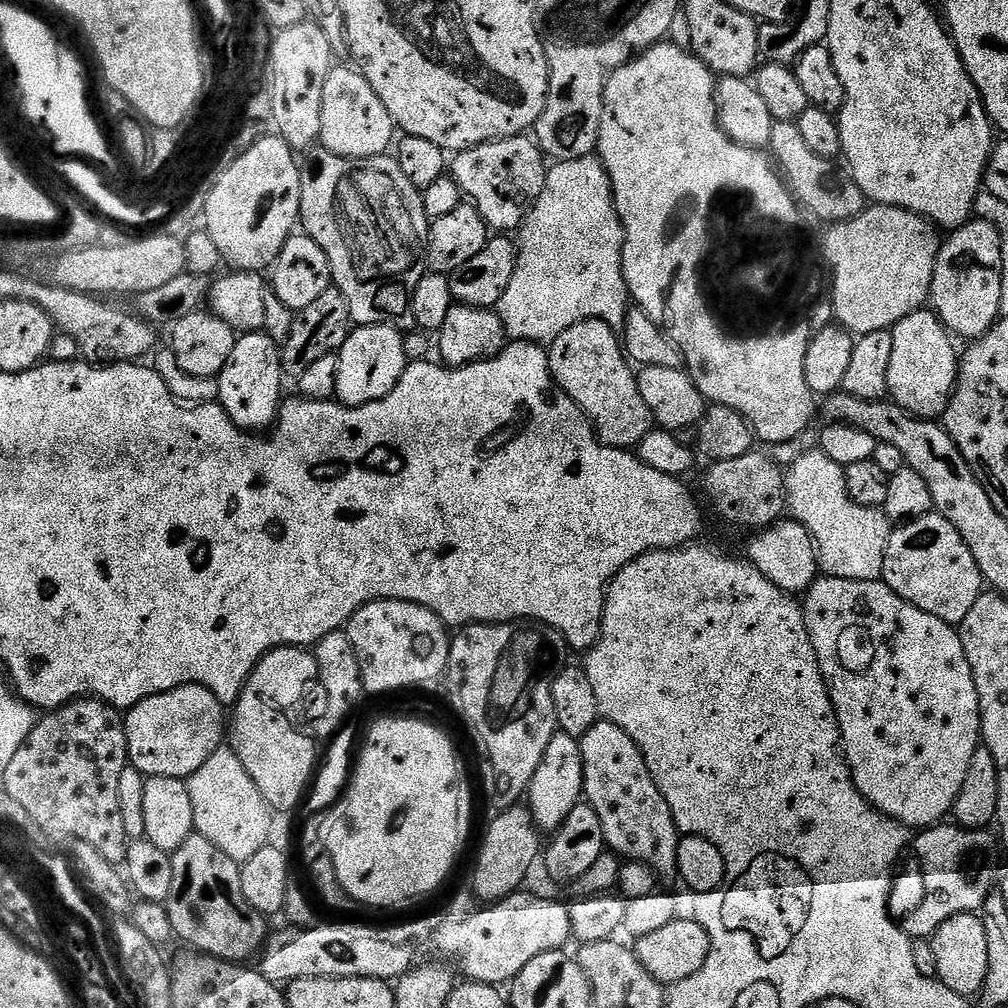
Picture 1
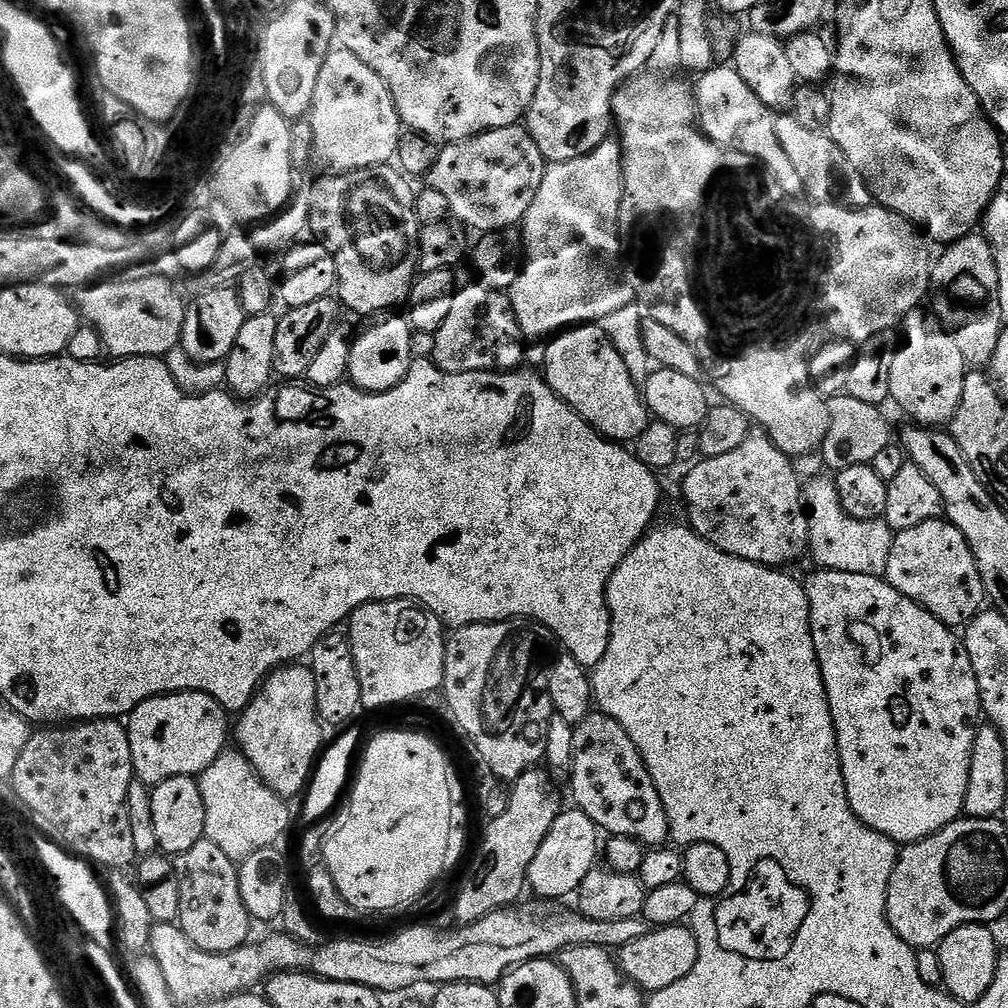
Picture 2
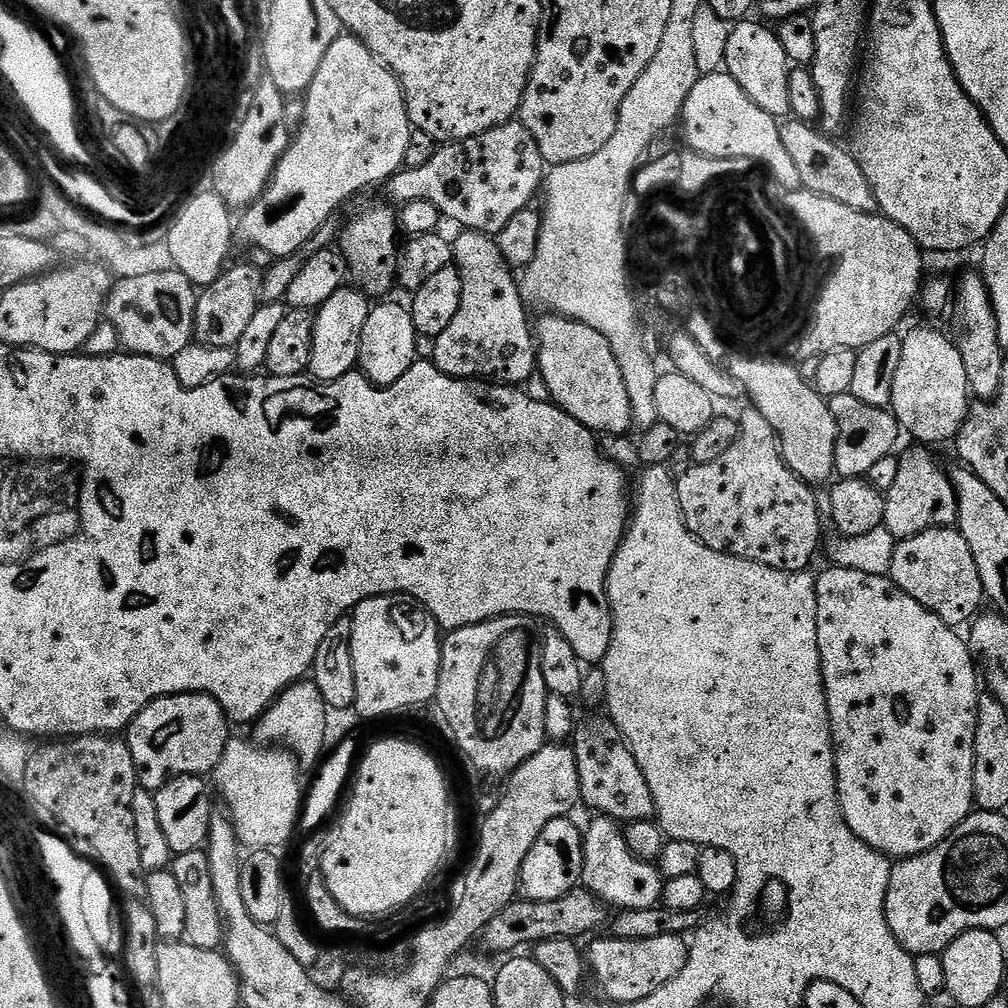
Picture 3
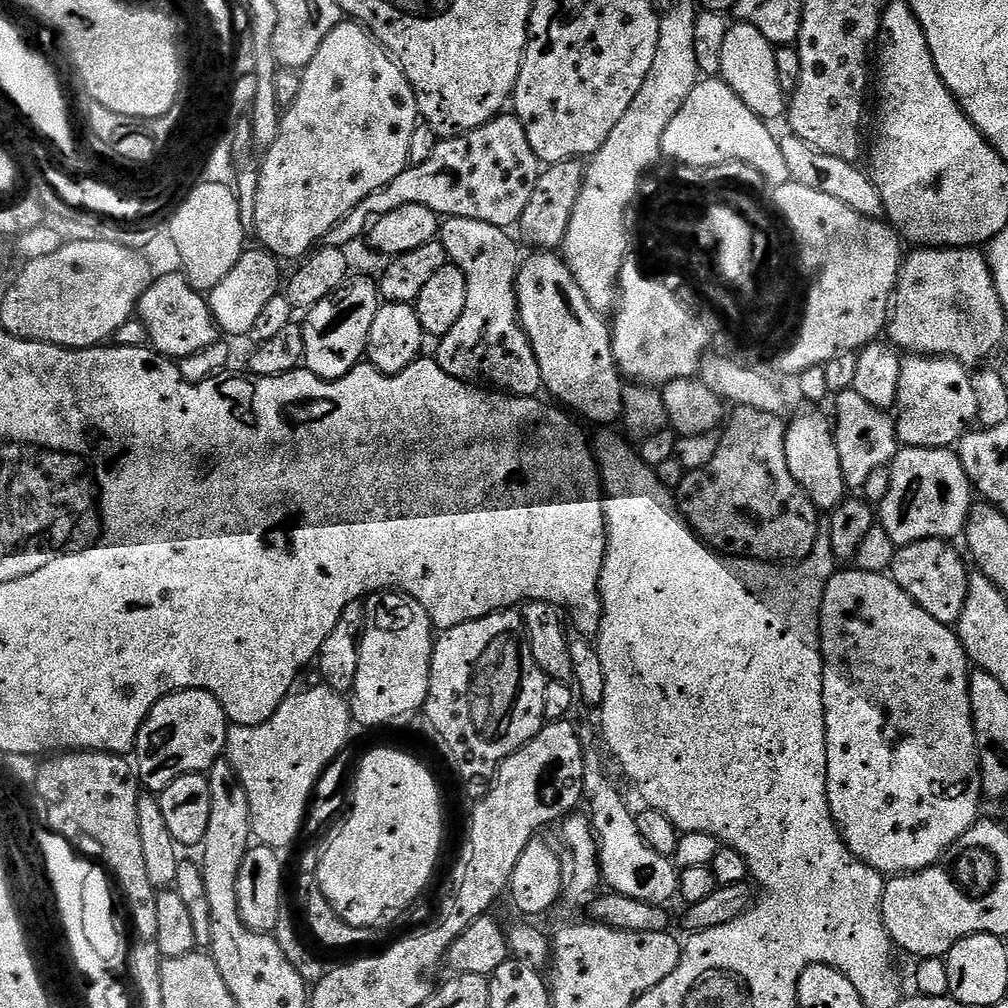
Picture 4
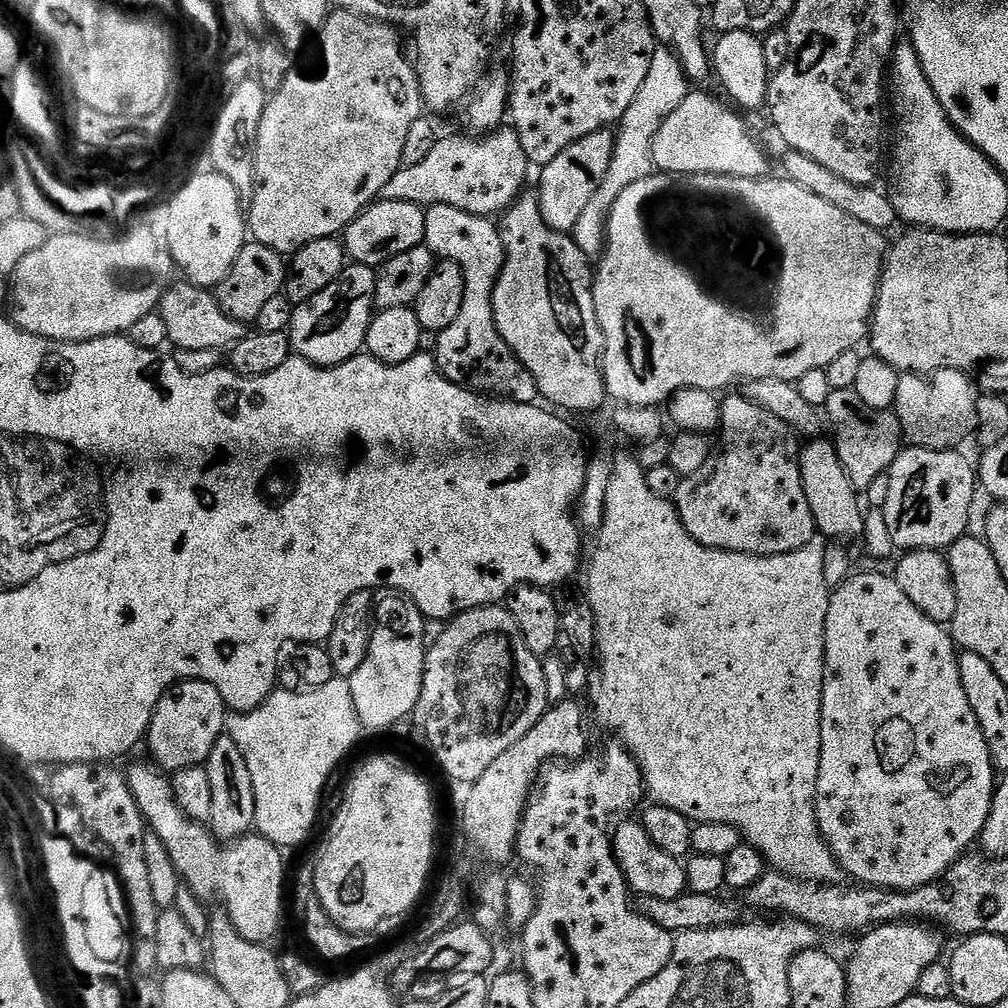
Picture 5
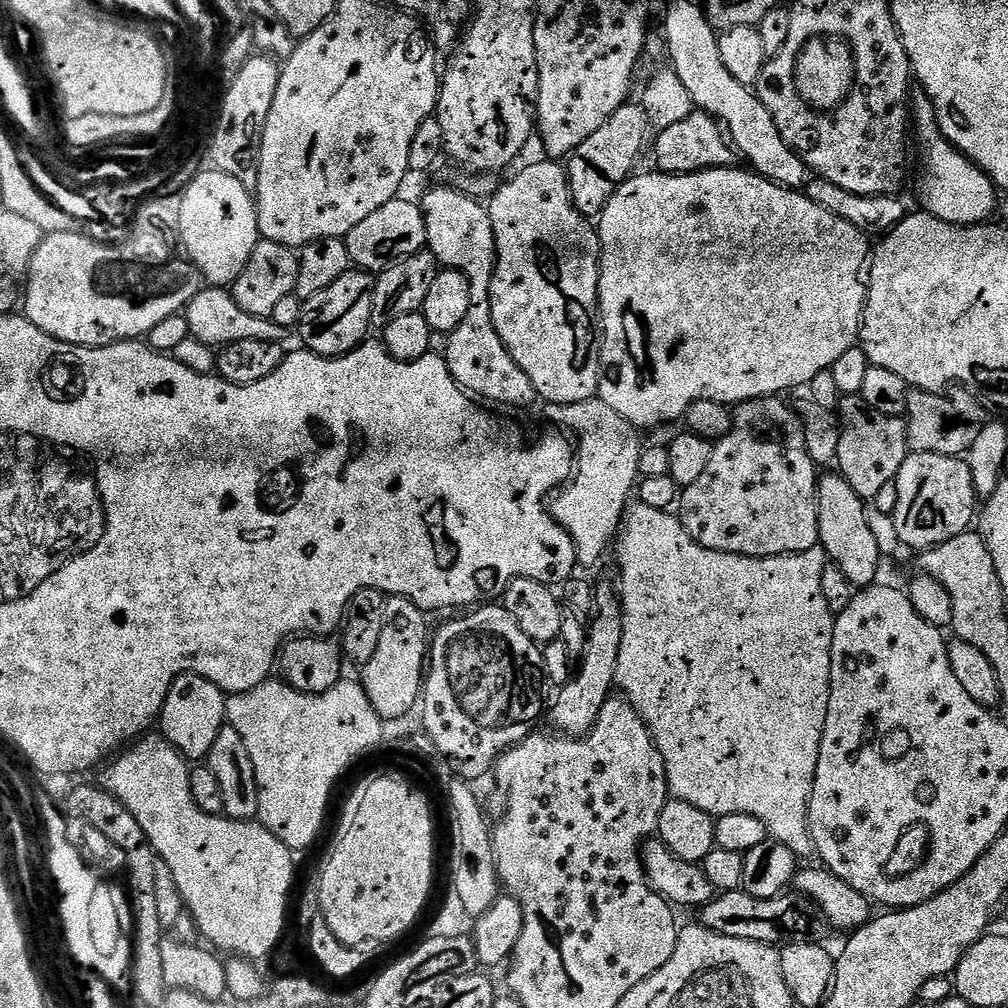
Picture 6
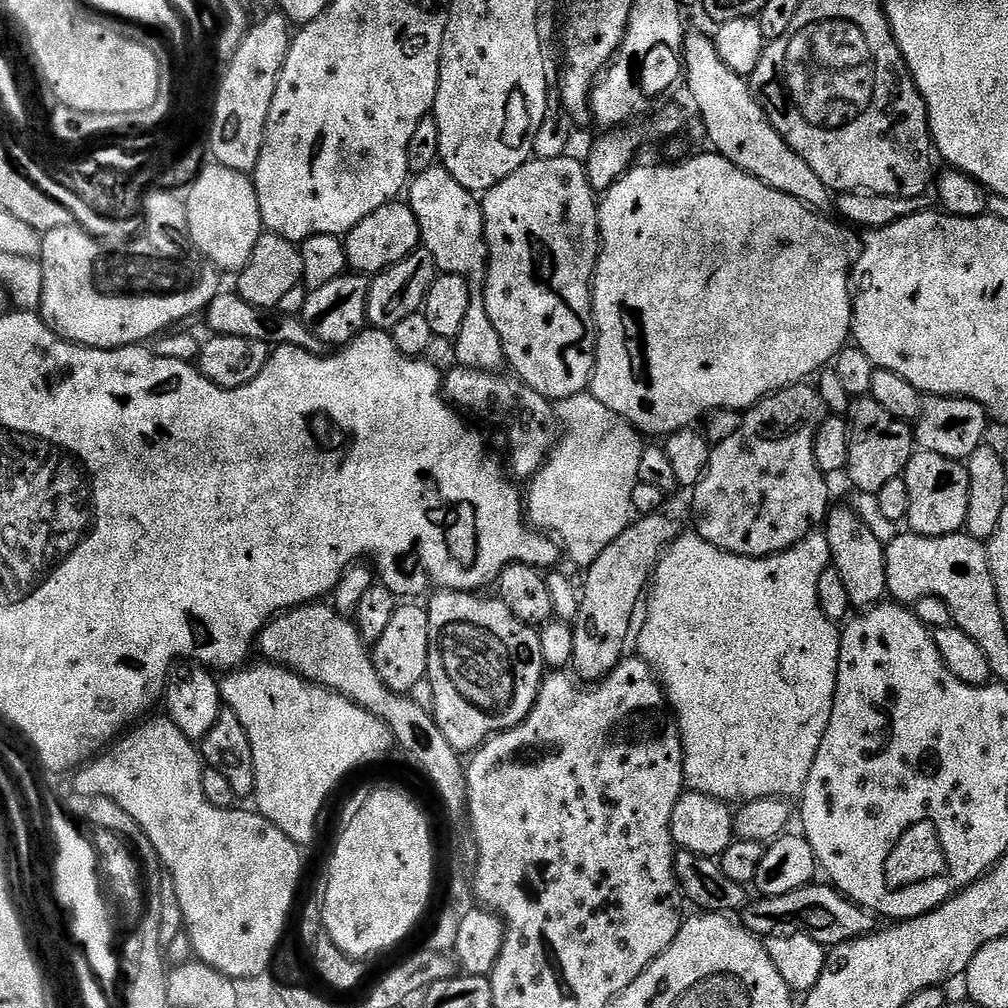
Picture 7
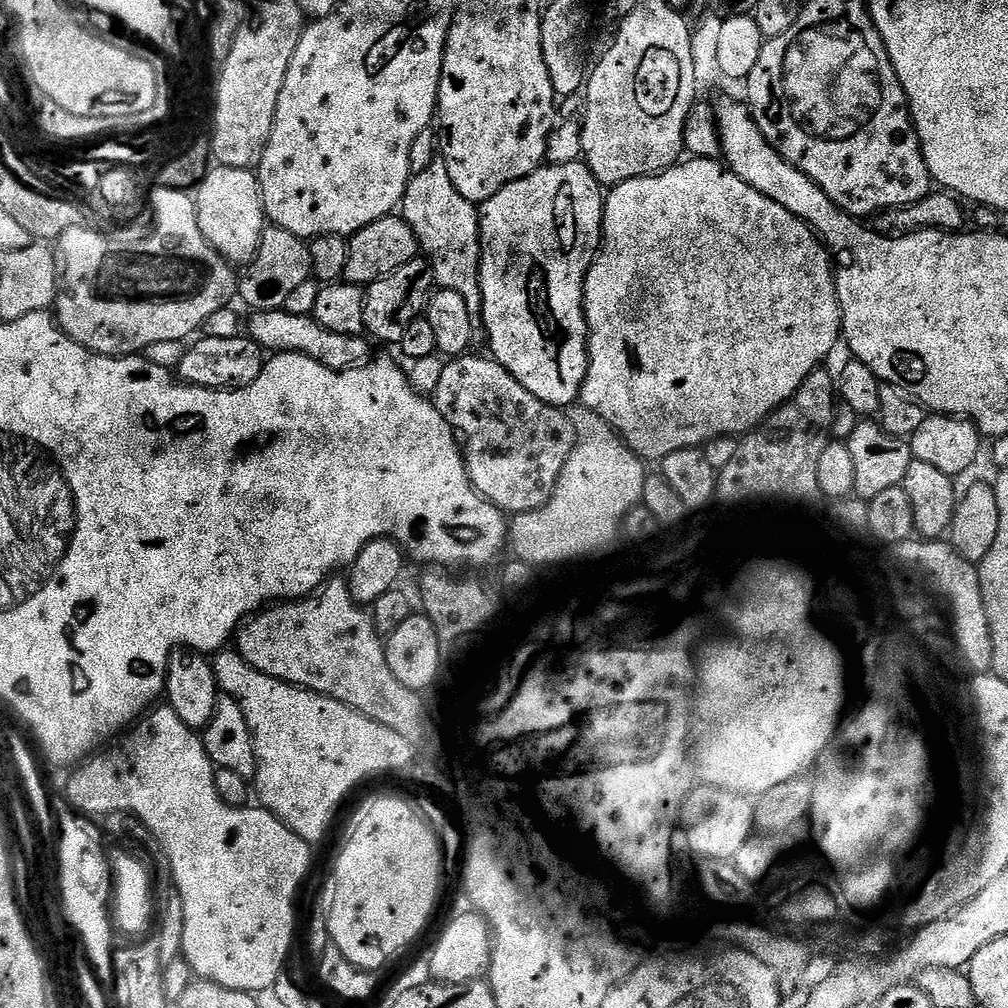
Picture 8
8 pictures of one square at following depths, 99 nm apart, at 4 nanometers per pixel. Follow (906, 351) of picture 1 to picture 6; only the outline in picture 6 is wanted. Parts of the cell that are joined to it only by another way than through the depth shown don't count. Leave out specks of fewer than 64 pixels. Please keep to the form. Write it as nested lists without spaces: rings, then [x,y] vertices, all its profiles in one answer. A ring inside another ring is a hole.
[[[956,390],[953,396],[944,392],[908,393],[908,442],[913,452],[937,452],[947,456],[963,457],[974,446],[982,426],[986,423],[985,405],[971,391]]]

